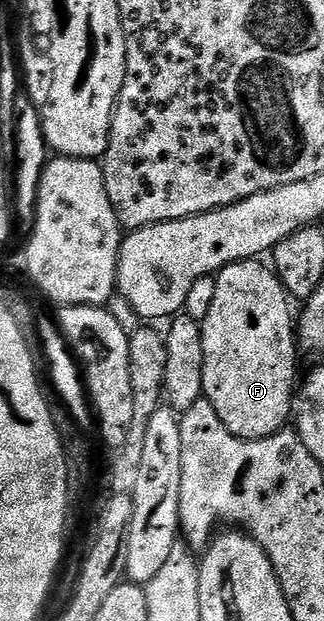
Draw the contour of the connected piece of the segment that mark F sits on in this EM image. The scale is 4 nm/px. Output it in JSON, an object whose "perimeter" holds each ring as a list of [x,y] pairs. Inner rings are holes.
{"perimeter":[[[246,259],[242,263],[230,263],[224,270],[218,272],[214,283],[214,296],[210,299],[210,304],[206,307],[206,316],[201,316],[202,324],[202,340],[204,341],[204,385],[202,386],[202,394],[212,405],[212,409],[216,409],[216,413],[220,417],[220,421],[224,421],[224,425],[236,437],[241,439],[266,439],[270,435],[275,435],[277,431],[283,430],[287,426],[286,418],[291,418],[292,404],[296,399],[296,383],[294,387],[294,378],[298,375],[298,355],[300,356],[300,343],[296,338],[296,315],[290,312],[292,300],[286,294],[278,276],[274,274],[269,266],[266,267],[262,261],[258,259]]]}

